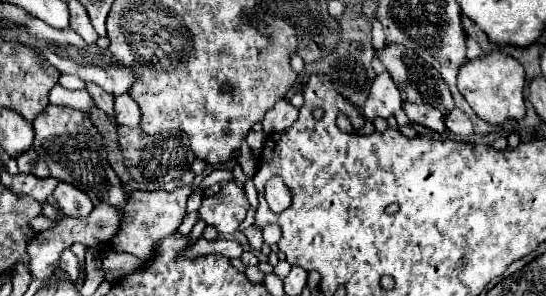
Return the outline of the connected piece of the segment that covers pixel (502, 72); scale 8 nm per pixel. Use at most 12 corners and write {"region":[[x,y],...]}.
{"region":[[491,51],[465,61],[457,89],[487,123],[525,113],[523,65]]}

